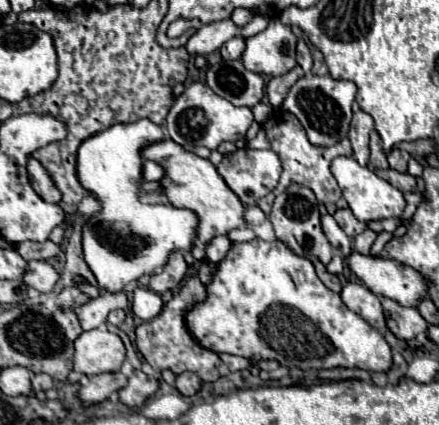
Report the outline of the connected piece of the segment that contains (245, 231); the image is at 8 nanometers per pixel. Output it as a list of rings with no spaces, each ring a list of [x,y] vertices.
[[[242,226],[242,228],[238,228],[238,230],[230,230],[228,238],[230,238],[232,242],[248,242],[248,240],[254,238],[254,232],[252,232],[250,226]]]

